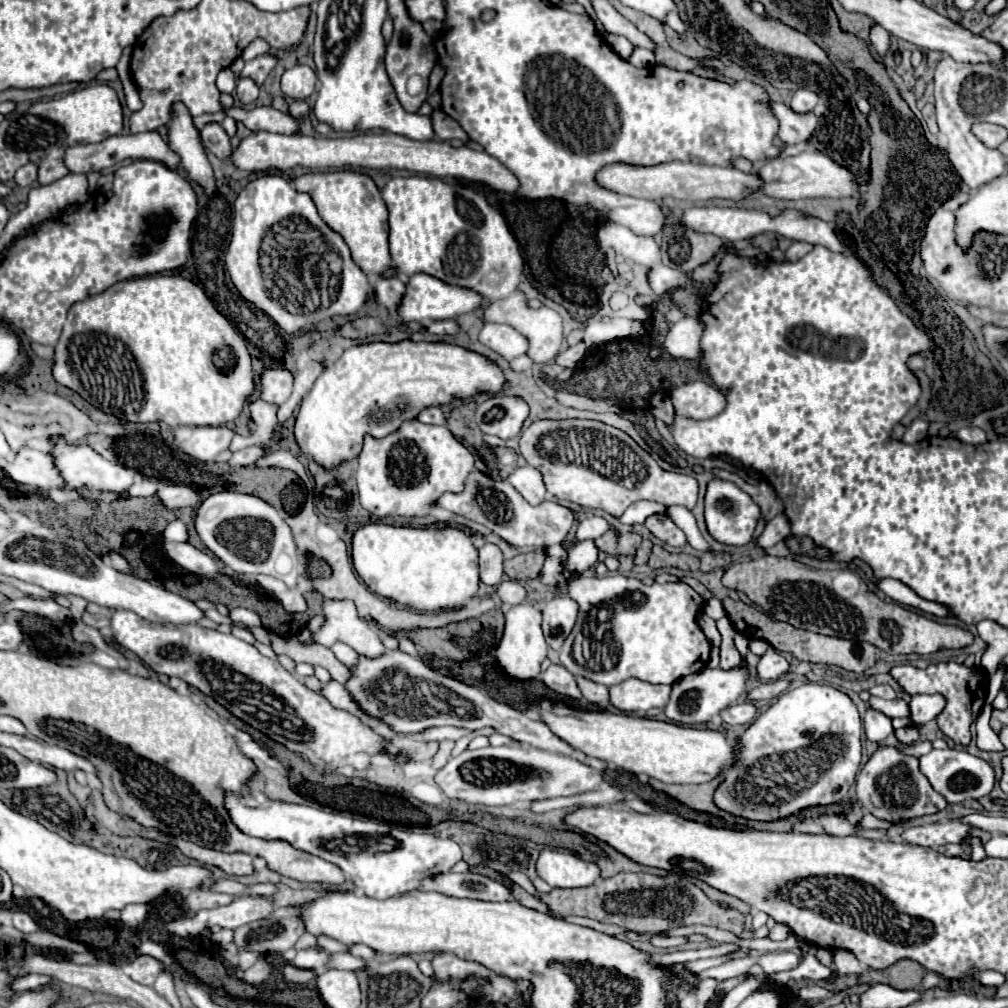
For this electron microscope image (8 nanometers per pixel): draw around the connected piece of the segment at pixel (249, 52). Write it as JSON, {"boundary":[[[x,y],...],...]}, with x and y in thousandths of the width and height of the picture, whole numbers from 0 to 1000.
{"boundary":[[[254,38],[254,40],[250,40],[250,42],[242,48],[240,58],[242,58],[242,62],[246,62],[246,60],[250,60],[250,58],[258,56],[258,54],[264,54],[264,52],[268,52],[266,42],[264,42],[264,40],[260,40],[260,38]]]}

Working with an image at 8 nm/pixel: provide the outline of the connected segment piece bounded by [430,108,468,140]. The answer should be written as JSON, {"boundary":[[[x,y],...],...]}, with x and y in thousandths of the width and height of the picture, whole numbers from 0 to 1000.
{"boundary":[[[431,107],[429,113],[427,113],[427,119],[429,119],[429,125],[431,125],[431,133],[435,139],[448,139],[448,137],[454,137],[454,139],[462,139],[462,131],[456,127],[456,123],[452,119],[448,119],[446,115],[442,115],[437,107]]]}

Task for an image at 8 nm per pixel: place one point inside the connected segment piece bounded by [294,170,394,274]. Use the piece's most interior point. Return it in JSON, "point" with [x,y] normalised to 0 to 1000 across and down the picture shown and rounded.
{"point":[347,201]}

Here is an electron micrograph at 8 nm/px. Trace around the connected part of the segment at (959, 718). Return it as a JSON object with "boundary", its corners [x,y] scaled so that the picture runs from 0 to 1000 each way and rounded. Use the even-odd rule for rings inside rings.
{"boundary":[[[933,657],[921,663],[909,663],[903,659],[891,659],[883,663],[885,673],[901,687],[901,688],[935,688],[938,692],[937,704],[929,710],[931,722],[944,732],[948,738],[960,740],[964,736],[964,718],[974,706],[978,694],[978,669],[970,661],[956,661],[950,657]]]}

